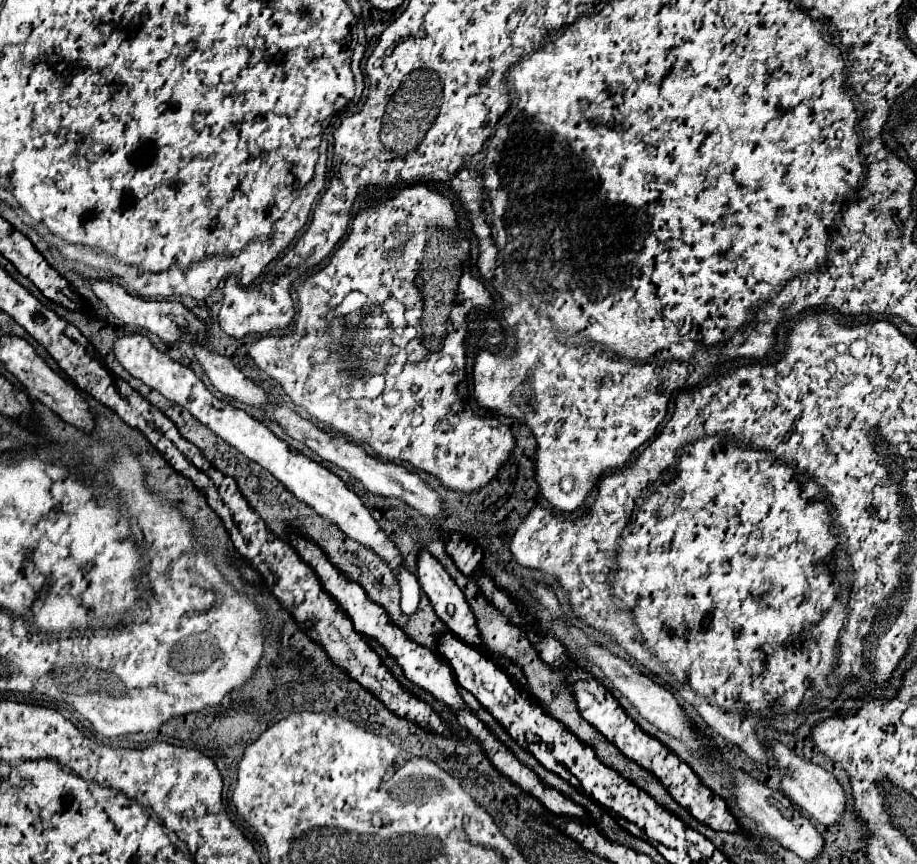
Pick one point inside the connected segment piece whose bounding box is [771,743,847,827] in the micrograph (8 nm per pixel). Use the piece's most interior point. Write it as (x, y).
(815, 790)

